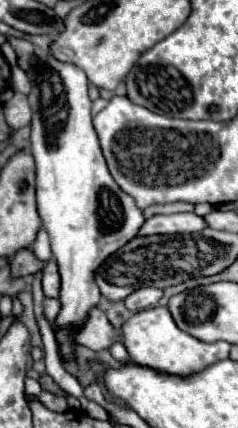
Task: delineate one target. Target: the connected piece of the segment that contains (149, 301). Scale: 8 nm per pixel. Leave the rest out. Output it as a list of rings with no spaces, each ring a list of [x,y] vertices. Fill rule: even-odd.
[[[141,288],[125,298],[125,306],[133,312],[139,312],[139,310],[155,306],[155,302],[159,302],[161,296],[163,296],[163,290],[159,288]]]

